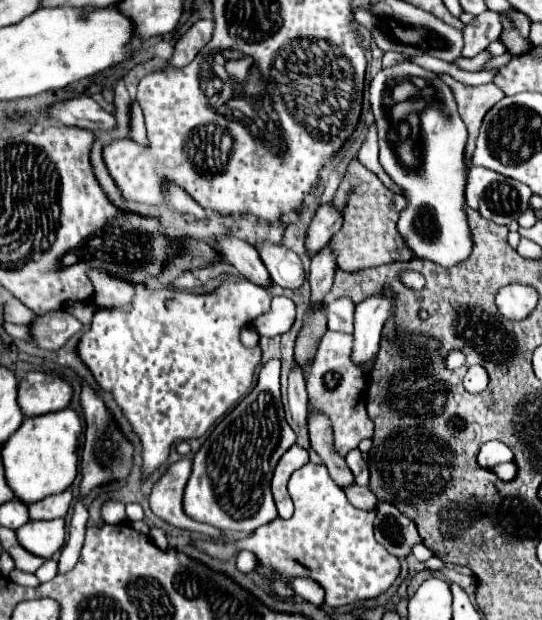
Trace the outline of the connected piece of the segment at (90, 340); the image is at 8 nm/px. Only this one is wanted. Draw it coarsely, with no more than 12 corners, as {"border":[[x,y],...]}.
{"border":[[134,285],[77,349],[143,445],[175,441],[251,393],[239,331],[272,295]]}

